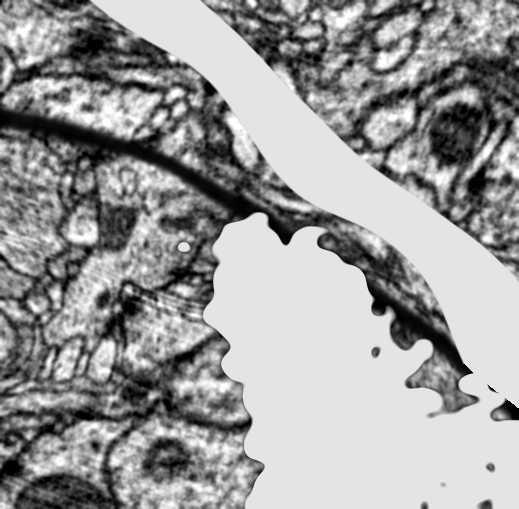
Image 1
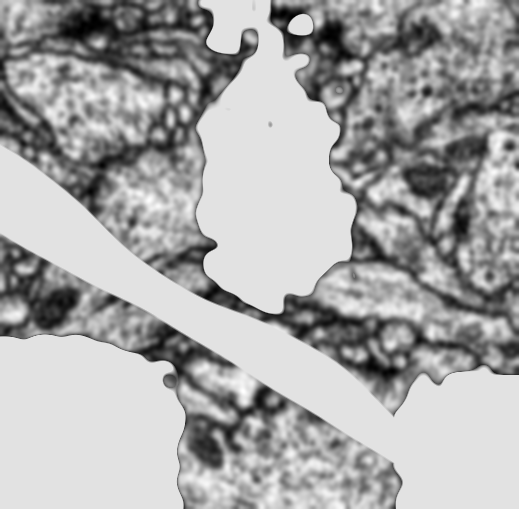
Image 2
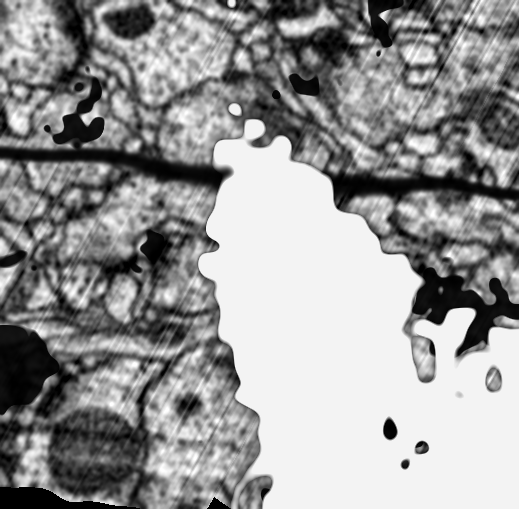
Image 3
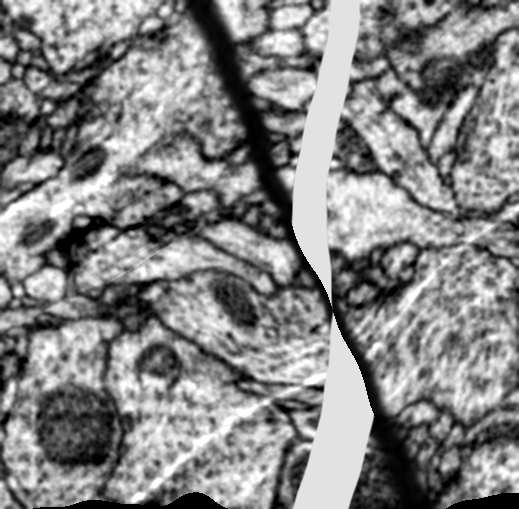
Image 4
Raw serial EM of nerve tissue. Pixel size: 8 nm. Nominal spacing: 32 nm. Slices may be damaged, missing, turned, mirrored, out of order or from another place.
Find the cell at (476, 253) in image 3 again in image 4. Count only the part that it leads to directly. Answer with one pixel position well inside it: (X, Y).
(397, 260)

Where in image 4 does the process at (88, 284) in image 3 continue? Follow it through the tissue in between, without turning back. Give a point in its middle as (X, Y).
(0, 291)

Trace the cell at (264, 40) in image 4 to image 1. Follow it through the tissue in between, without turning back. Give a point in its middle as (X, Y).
(393, 54)

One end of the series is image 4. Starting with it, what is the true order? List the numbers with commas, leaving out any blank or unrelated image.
4, 2, 1, 3

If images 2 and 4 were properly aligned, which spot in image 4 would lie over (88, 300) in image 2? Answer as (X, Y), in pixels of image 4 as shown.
(118, 160)

